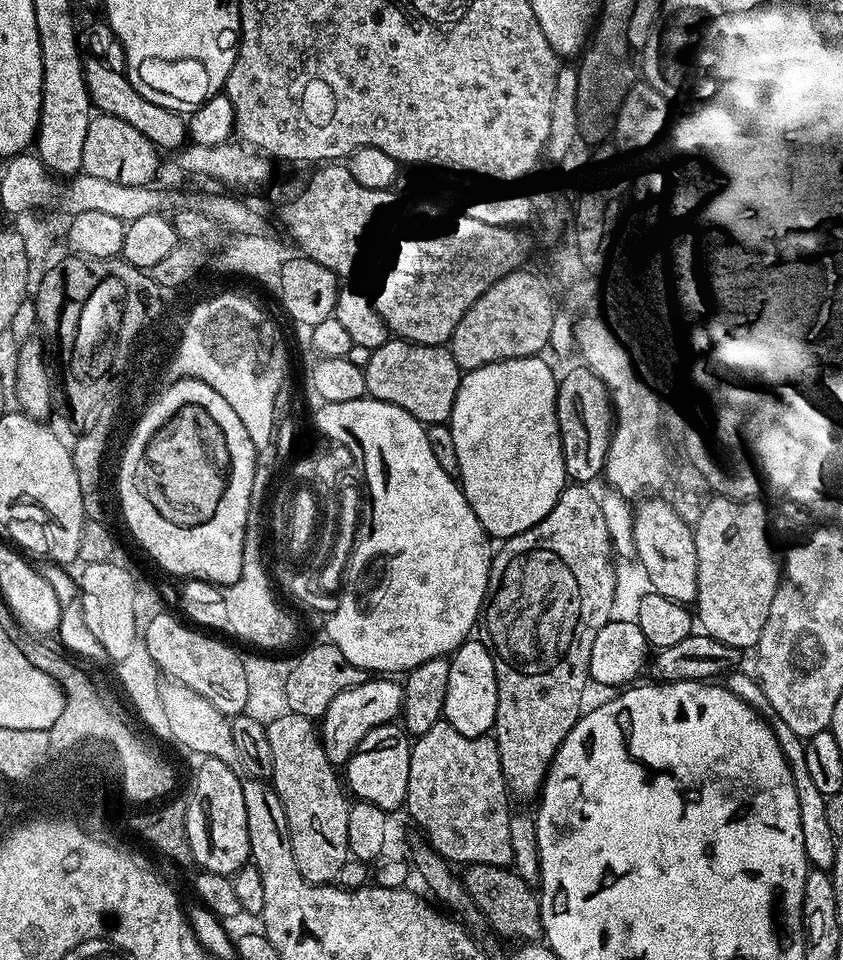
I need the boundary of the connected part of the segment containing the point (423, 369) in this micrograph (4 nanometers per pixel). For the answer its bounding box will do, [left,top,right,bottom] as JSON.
[363,338,462,426]

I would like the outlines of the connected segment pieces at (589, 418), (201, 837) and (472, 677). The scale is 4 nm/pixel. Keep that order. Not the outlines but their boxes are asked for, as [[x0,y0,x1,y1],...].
[[556,367,614,486],[186,757,251,877],[443,638,498,736]]

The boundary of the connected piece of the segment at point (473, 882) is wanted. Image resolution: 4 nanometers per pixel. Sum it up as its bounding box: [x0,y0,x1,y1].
[462,863,543,942]

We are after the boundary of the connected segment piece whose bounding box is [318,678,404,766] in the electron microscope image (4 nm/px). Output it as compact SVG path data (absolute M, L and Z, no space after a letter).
M369 678L362 686L350 686L350 690L342 690L334 702L324 712L318 731L320 740L326 750L326 758L334 766L347 765L356 752L356 747L370 734L372 728L383 724L391 724L401 715L404 706L404 689L392 678Z

